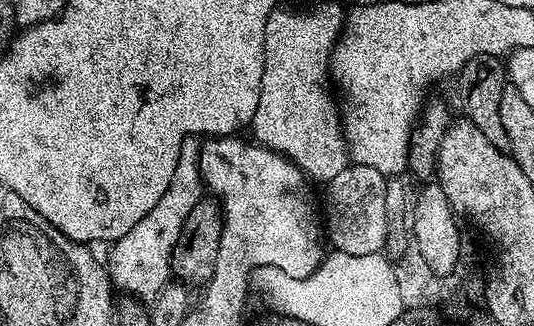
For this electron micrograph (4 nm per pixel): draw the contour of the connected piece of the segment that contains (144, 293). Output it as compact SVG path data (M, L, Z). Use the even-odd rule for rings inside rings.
M192 138L184 142L180 149L178 167L174 170L174 176L171 178L171 185L167 188L161 200L158 200L158 203L154 204L154 208L152 208L130 232L126 232L126 235L114 242L109 249L111 252L109 258L106 258L106 269L113 285L117 289L122 288L124 290L122 291L123 293L142 300L152 300L155 299L159 291L161 291L164 285L169 283L171 279L171 253L173 252L174 246L176 246L176 242L178 242L178 238L180 238L181 232L183 232L187 216L189 216L193 206L202 198L202 193L200 193L199 190L199 188L202 188L202 177L200 175L201 147L199 143L196 144L195 142L197 141Z

